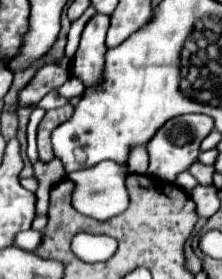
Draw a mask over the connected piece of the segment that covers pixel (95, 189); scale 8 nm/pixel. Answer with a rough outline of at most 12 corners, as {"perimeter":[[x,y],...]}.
{"perimeter":[[127,167],[71,173],[73,207],[105,221],[127,209]]}

